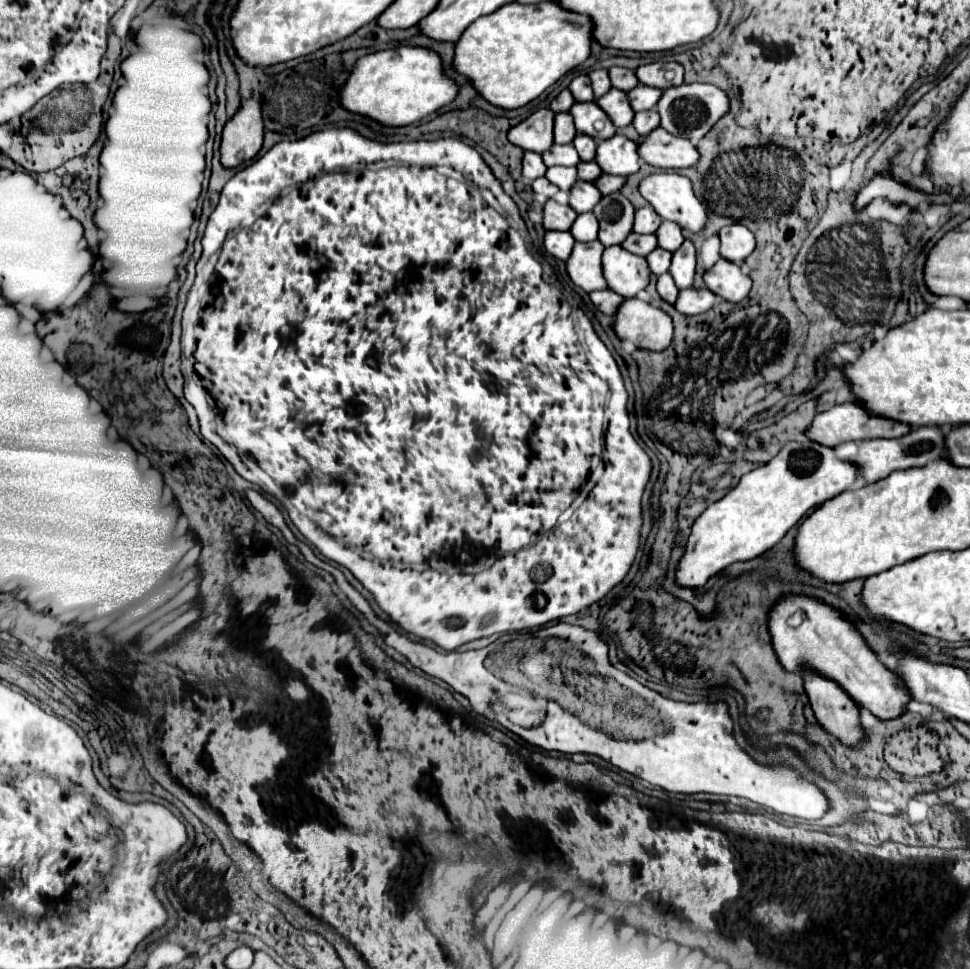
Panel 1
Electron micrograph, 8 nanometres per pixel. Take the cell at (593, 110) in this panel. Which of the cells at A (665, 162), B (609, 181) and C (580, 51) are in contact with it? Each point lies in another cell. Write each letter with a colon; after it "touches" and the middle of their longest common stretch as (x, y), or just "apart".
A: apart
B: apart
C: apart

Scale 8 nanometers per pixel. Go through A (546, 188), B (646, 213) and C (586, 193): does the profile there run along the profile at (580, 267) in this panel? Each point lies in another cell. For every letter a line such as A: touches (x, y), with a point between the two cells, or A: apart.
A: apart
B: apart
C: apart

